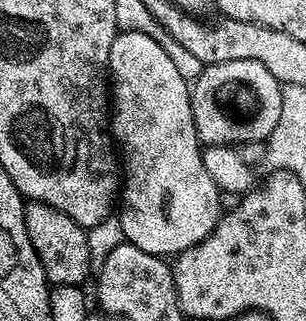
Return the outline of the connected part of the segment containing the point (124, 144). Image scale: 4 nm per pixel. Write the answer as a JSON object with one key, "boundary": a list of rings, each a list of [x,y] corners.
{"boundary":[[[123,30],[114,35],[108,78],[112,83],[110,132],[120,151],[120,162],[124,167],[120,202],[126,207],[117,215],[122,225],[122,237],[149,254],[182,254],[210,235],[224,210],[219,188],[204,168],[204,147],[198,141],[196,124],[192,120],[188,79],[180,76],[180,71],[176,69],[176,64],[172,64],[168,52],[164,52],[164,48],[160,48],[152,36],[131,30]]]}

